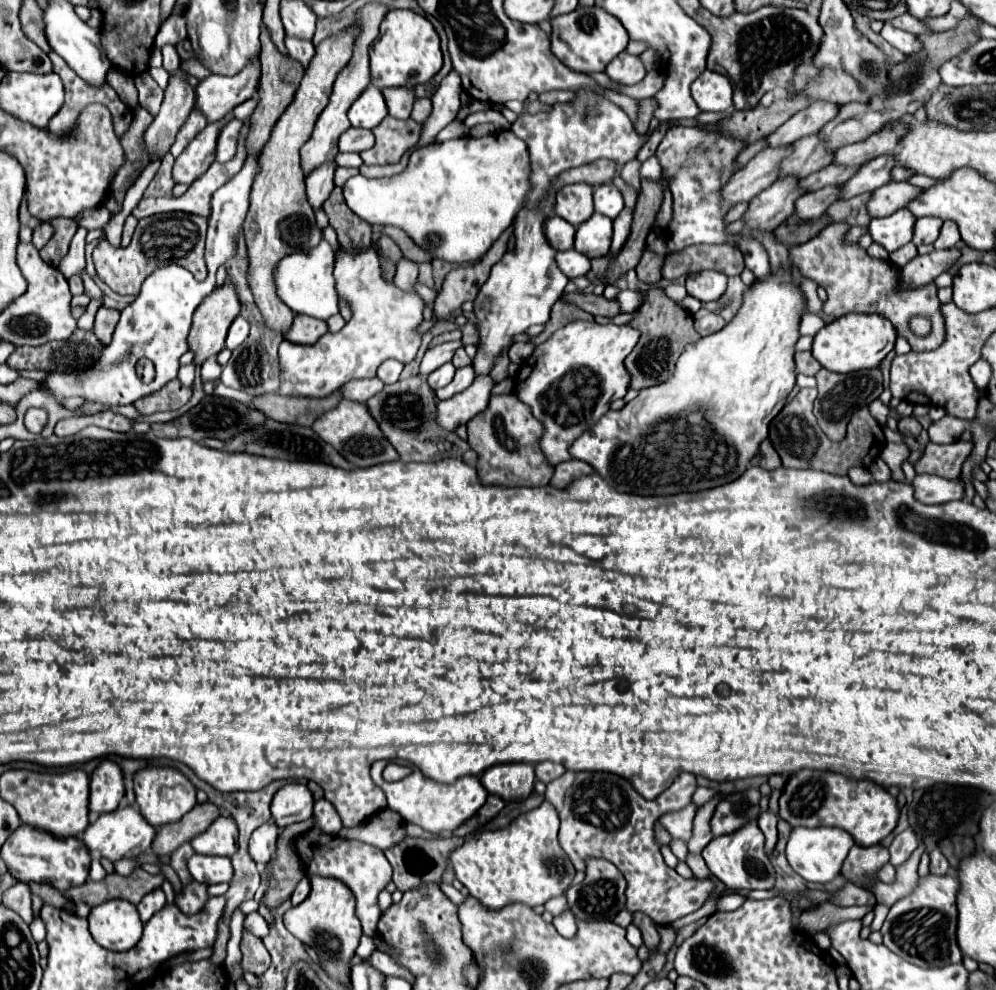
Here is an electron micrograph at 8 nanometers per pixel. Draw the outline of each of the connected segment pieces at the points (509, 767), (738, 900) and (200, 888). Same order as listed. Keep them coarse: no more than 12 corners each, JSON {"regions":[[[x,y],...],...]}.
{"regions":[[[496,764],[480,782],[512,802],[532,794],[532,764]],[[731,893],[716,902],[716,910],[735,910],[746,897]],[[192,882],[176,898],[178,908],[200,914],[208,902],[206,886]]]}

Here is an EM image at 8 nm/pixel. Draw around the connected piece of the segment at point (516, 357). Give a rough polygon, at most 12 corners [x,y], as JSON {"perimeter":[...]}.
{"perimeter":[[518,342],[508,350],[512,362],[522,362],[536,346]]}

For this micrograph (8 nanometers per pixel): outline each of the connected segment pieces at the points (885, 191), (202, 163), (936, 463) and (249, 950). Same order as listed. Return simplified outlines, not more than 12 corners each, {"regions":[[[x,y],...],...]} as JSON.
{"regions":[[[888,182],[866,202],[870,218],[890,216],[912,202],[920,188]],[[208,124],[176,158],[172,178],[192,184],[214,162],[220,128]],[[972,442],[928,444],[916,474],[960,478]],[[242,932],[244,972],[262,974],[270,954],[262,940]]]}

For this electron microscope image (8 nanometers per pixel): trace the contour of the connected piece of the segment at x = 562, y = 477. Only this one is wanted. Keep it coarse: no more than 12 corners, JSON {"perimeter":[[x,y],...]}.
{"perimeter":[[580,460],[558,464],[550,480],[556,488],[566,488],[572,480],[592,474],[594,468]]}

